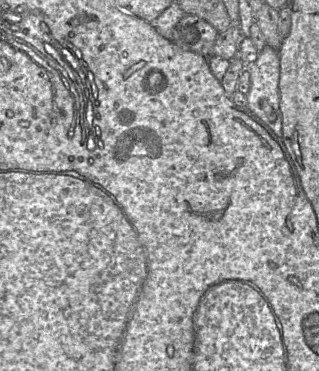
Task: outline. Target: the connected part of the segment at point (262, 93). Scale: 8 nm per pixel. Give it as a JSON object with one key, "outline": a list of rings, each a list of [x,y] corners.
{"outline":[[[266,45],[259,52],[257,59],[246,64],[250,73],[250,90],[247,95],[248,109],[256,114],[265,124],[272,120],[261,107],[260,102],[267,100],[276,115],[280,111],[280,56],[279,51]]]}

